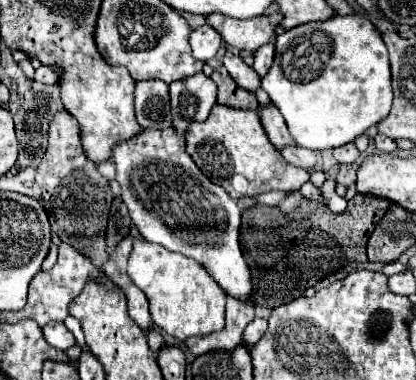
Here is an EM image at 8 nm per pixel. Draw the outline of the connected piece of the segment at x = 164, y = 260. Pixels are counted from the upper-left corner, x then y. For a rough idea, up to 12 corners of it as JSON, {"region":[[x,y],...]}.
{"region":[[134,240],[128,276],[184,342],[224,328],[226,294],[192,258]]}

